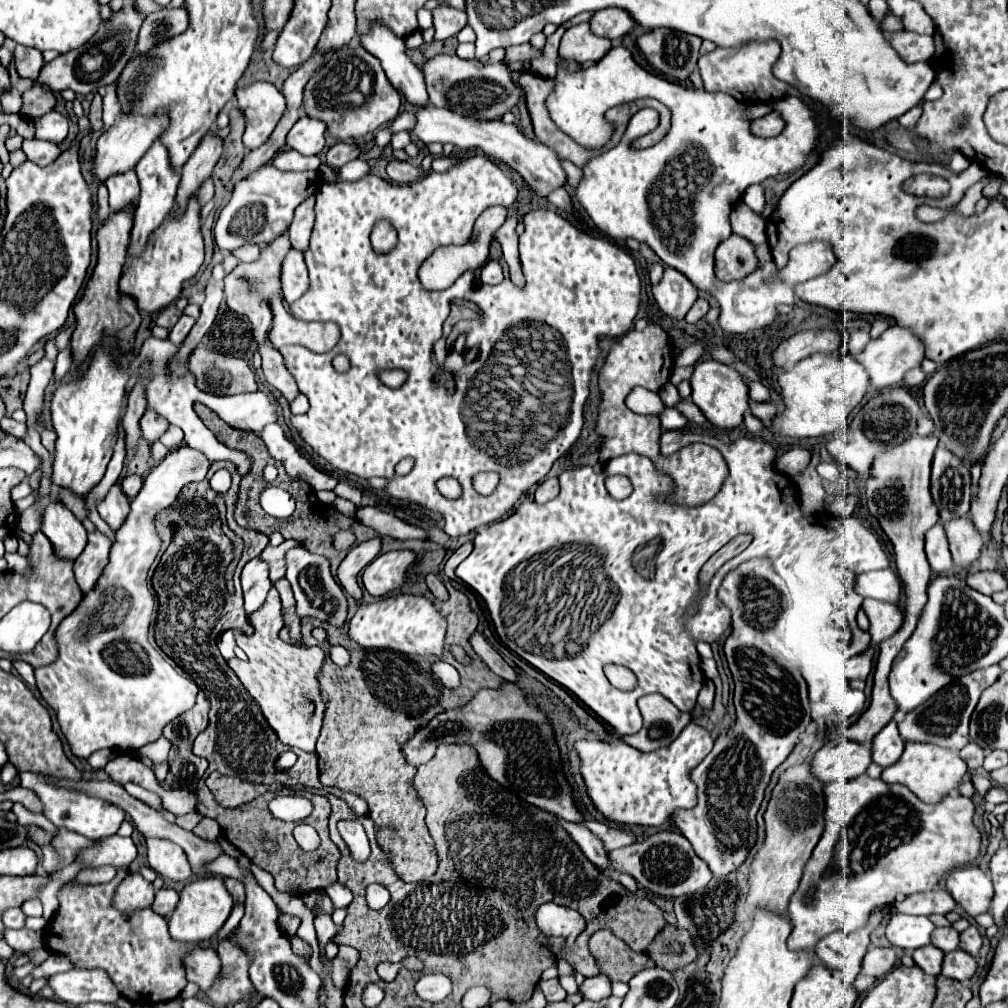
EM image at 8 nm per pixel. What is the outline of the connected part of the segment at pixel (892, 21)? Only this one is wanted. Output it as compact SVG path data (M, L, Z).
M889 13L889 15L883 19L881 29L883 29L887 35L891 35L891 33L895 33L895 31L903 29L903 25L901 25L901 21L899 21L899 19L897 19L893 13Z

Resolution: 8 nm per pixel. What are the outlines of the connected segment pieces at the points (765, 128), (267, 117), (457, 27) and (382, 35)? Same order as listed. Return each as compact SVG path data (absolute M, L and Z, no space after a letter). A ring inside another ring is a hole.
M773 111L773 113L769 113L769 115L761 117L761 119L751 121L751 133L755 137L775 137L775 135L779 135L783 131L783 125L785 123L779 117L779 113Z
M259 81L245 89L239 89L237 101L247 123L243 143L249 151L253 151L261 147L273 133L277 121L285 111L285 97L275 85Z
M437 7L433 9L433 29L435 39L449 39L457 35L467 25L467 15L459 13L457 9Z
M375 23L369 35L361 39L361 45L381 61L389 83L405 97L405 101L417 109L429 105L423 73L419 73L419 67L407 57L403 37L395 37L387 27Z

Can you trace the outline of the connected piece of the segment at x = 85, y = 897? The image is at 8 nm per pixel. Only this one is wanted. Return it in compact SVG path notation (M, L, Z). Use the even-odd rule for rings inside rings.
M119 869L117 877L103 885L81 885L75 881L61 885L57 891L59 911L49 923L49 929L53 933L45 933L47 949L67 955L75 967L105 969L117 985L119 993L133 1003L137 1001L151 1005L171 1001L187 985L183 959L195 947L213 947L219 943L219 937L201 943L179 943L171 939L167 931L167 919L153 913L151 909L137 909L133 913L117 911L113 907L113 895L117 885L127 875L129 871ZM137 925L141 925L141 933Z

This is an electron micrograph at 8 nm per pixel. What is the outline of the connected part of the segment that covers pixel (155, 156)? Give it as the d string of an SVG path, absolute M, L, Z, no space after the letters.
M155 141L151 145L151 149L143 155L143 159L139 161L139 165L135 167L135 173L139 177L139 185L141 185L141 197L137 203L137 209L133 213L133 229L131 229L131 241L129 241L129 249L127 255L129 257L139 257L151 237L151 233L169 217L173 205L175 205L175 193L179 187L179 179L181 175L175 173L169 165L169 157L167 157L167 149Z

